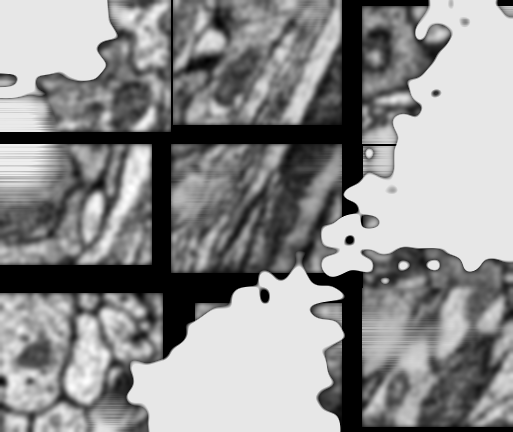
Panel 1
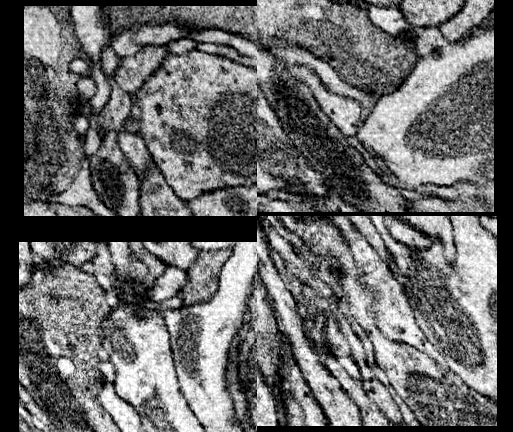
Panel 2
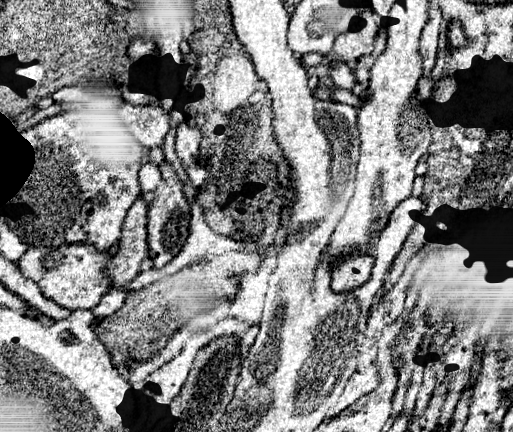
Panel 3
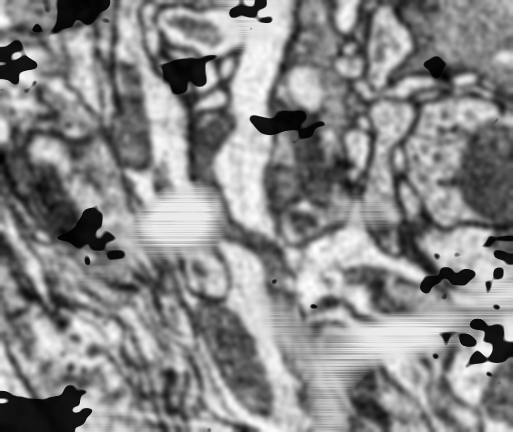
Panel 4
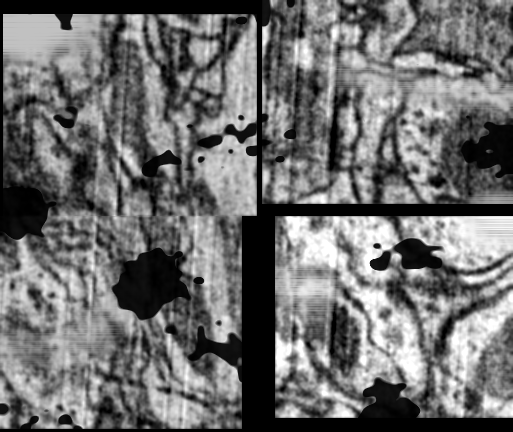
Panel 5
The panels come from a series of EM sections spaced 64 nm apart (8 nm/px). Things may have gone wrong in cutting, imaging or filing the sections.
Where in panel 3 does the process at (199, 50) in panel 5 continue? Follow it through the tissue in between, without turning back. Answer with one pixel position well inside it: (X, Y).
(342, 78)

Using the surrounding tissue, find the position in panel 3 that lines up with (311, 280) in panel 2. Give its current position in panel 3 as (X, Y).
(453, 325)

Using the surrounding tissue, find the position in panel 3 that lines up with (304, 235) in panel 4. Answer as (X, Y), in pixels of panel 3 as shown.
(249, 231)

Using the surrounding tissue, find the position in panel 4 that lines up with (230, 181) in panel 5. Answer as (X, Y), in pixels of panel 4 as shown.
(244, 194)

